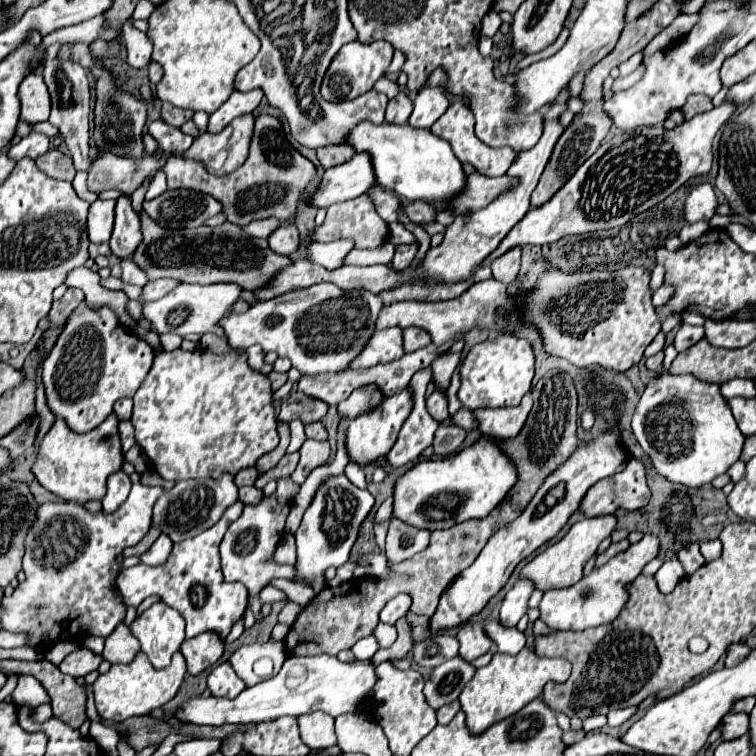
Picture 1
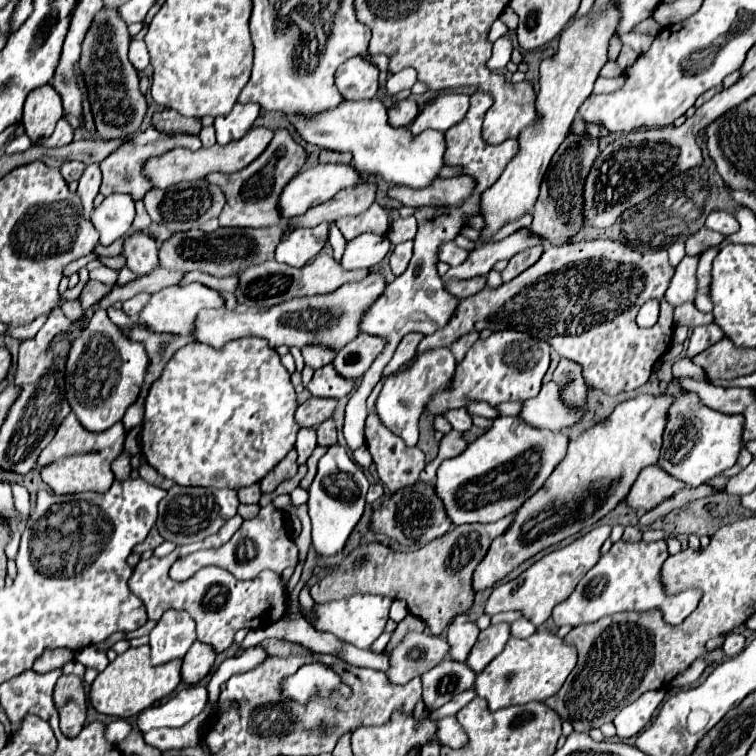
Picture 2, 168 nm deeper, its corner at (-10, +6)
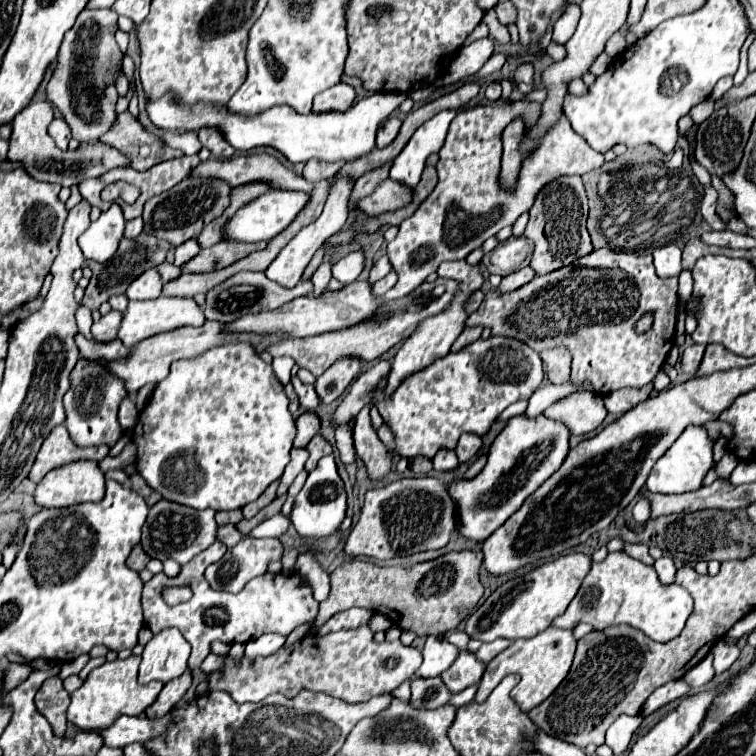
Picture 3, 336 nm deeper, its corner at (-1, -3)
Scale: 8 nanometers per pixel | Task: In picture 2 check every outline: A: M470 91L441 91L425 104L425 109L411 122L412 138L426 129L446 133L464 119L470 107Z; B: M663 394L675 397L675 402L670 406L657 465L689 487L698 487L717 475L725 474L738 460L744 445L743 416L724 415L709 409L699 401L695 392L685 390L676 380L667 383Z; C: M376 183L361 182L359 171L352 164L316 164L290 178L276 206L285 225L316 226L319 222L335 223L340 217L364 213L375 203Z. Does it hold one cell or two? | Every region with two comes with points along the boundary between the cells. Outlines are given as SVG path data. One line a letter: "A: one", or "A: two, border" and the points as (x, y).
A: one
B: one
C: two, border (360, 182), (351, 187), (341, 188), (328, 200), (308, 208), (285, 224)

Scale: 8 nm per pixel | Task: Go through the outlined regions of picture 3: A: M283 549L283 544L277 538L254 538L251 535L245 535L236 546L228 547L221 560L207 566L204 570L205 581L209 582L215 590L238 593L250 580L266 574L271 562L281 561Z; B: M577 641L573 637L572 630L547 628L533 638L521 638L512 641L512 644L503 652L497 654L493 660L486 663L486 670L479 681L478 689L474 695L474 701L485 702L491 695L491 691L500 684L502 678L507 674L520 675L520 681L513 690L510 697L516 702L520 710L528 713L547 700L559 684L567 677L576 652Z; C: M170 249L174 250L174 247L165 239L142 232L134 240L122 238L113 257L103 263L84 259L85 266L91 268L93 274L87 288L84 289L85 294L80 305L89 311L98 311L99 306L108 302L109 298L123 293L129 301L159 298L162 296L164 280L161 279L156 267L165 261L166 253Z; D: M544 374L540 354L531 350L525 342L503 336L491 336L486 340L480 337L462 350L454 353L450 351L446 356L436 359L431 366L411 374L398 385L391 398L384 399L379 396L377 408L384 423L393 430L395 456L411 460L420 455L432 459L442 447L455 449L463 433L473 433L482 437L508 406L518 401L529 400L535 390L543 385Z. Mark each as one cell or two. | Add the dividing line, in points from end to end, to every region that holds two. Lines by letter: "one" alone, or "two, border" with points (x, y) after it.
A: one
B: one
C: two, border (155, 267), (146, 269), (139, 274), (128, 285), (124, 293)
D: one

